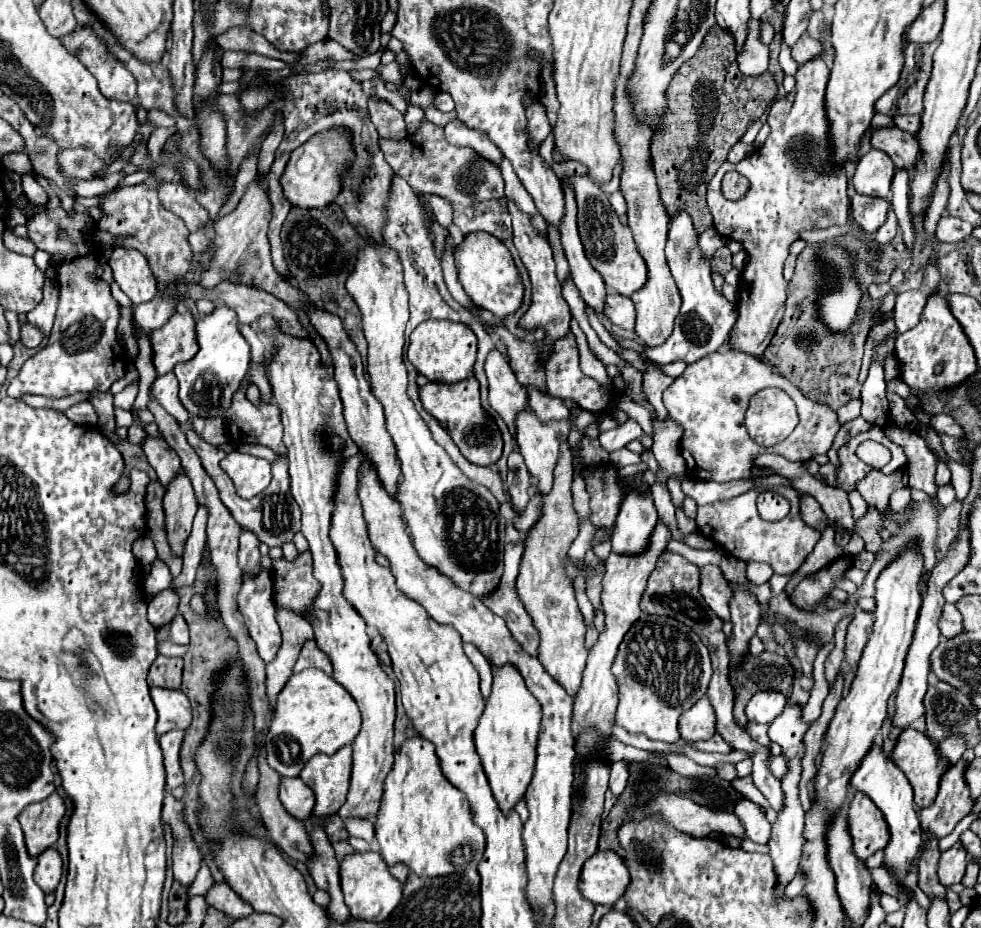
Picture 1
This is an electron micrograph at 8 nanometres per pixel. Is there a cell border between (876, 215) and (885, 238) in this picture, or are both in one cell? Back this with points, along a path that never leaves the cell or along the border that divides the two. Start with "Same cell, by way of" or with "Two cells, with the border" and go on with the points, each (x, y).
Two cells, with the border (875, 234), (876, 231), (878, 231), (878, 229), (880, 229), (880, 227), (884, 225), (889, 210), (891, 210)

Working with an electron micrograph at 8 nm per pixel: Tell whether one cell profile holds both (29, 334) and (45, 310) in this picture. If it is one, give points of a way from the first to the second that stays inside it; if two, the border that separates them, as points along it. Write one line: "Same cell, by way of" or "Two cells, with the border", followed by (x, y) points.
Two cells, with the border (27, 320), (30, 323), (36, 324), (38, 327), (40, 327), (40, 329), (44, 332), (46, 339)

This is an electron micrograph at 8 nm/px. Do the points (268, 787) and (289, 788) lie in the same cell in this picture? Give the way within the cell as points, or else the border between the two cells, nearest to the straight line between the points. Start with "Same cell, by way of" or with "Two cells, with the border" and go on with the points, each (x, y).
Two cells, with the border (281, 778), (281, 783), (279, 786), (279, 798), (282, 802), (282, 805), (284, 806), (284, 809), (294, 819), (298, 819), (298, 821), (305, 822)

